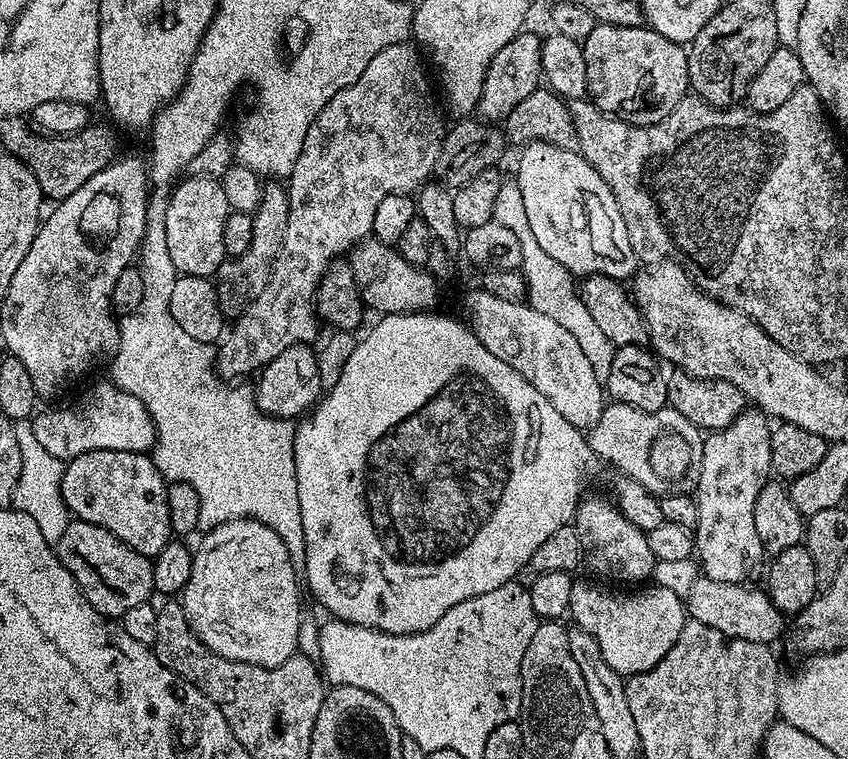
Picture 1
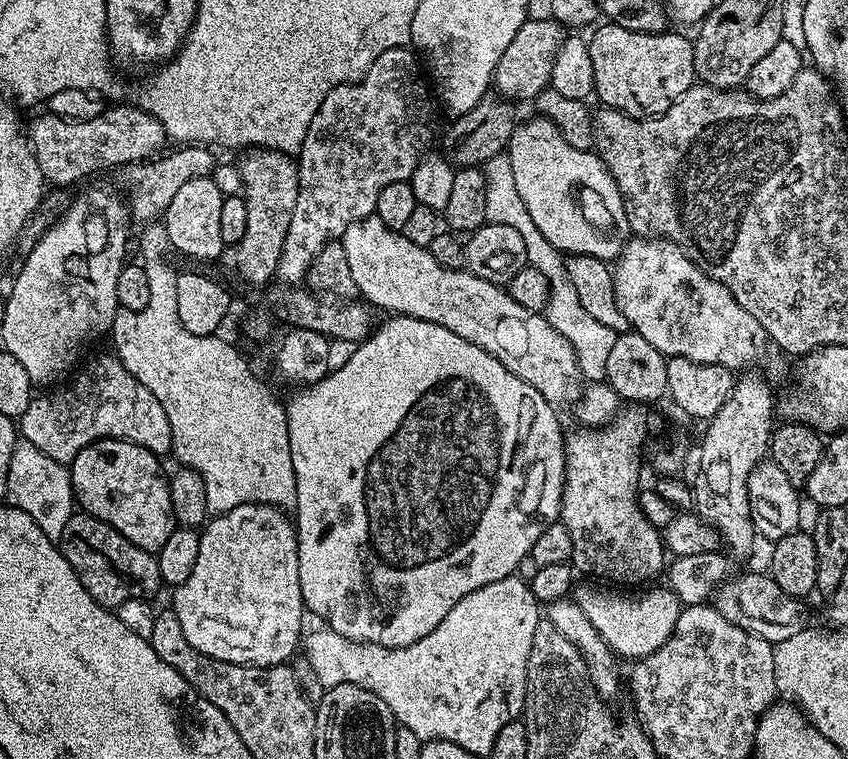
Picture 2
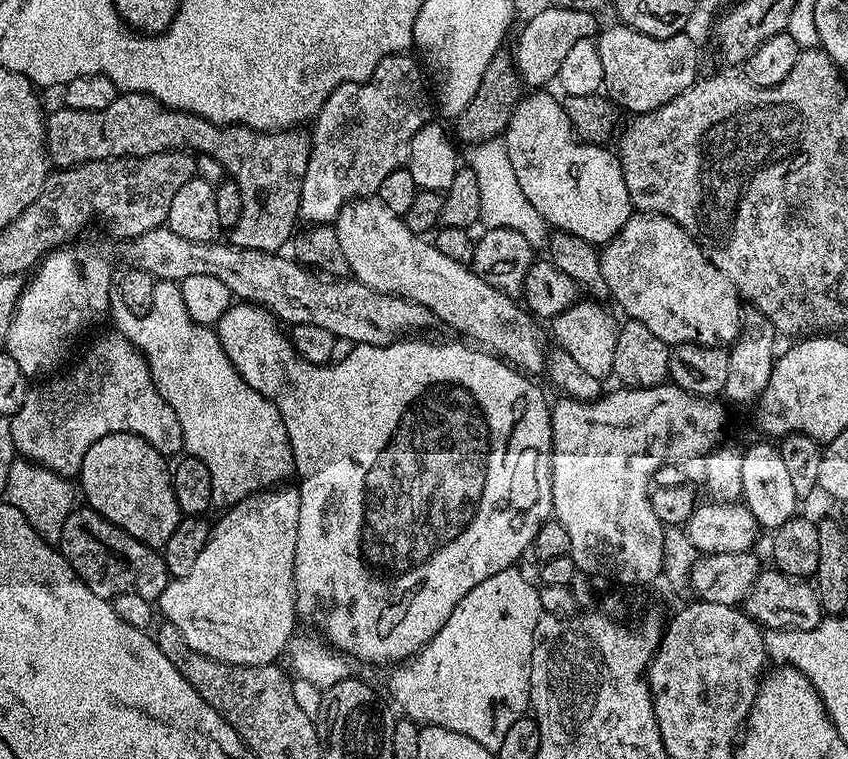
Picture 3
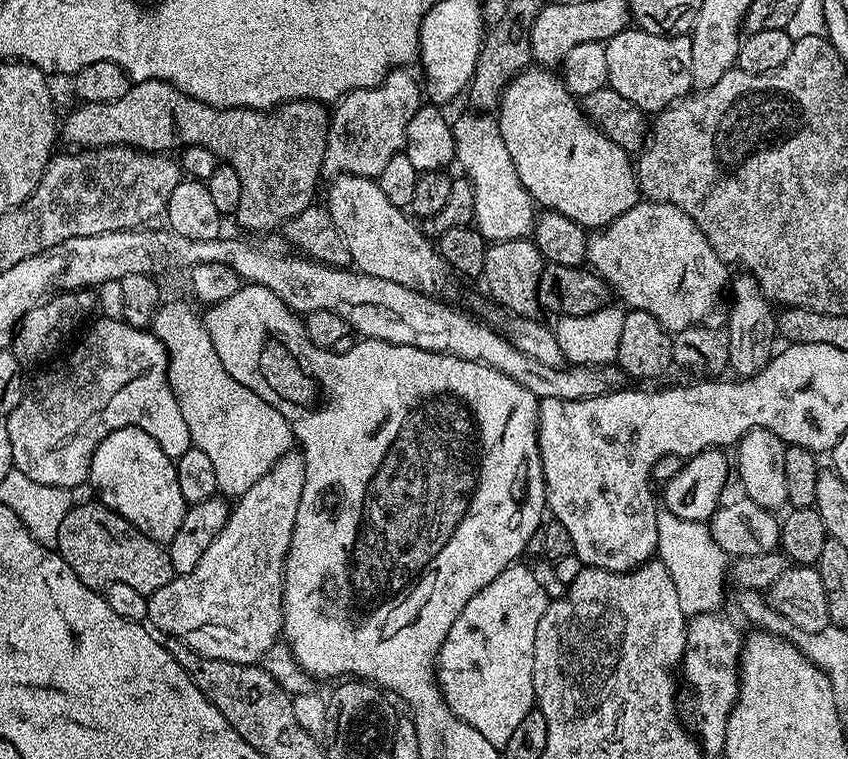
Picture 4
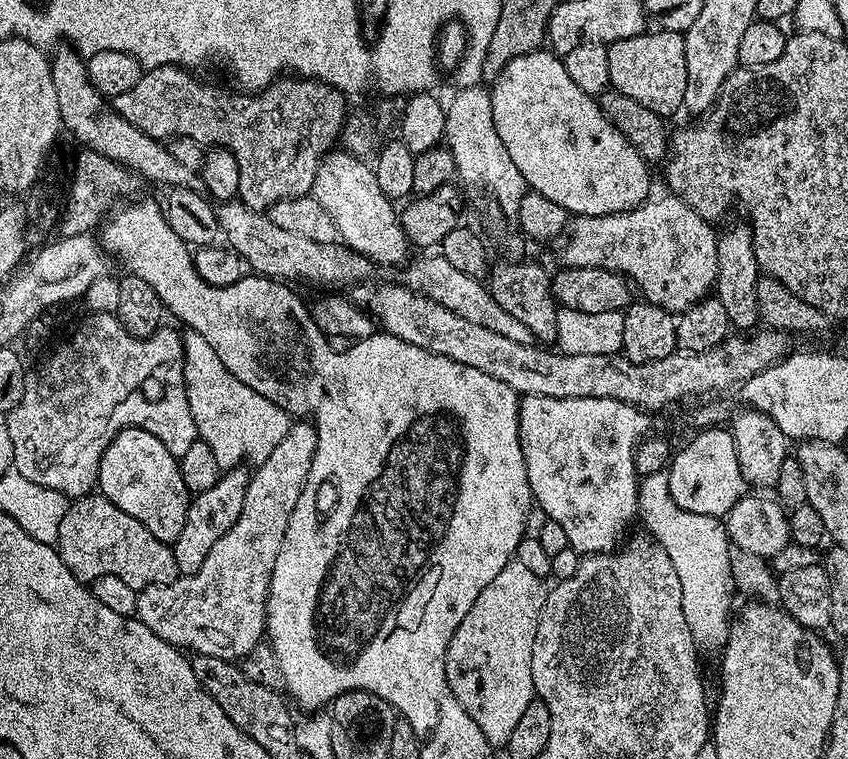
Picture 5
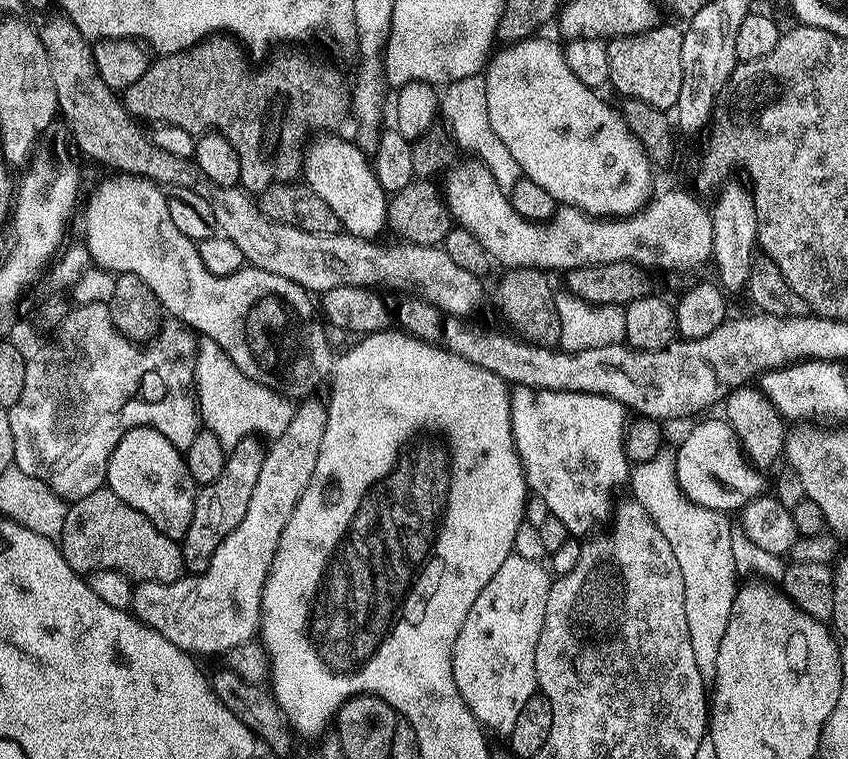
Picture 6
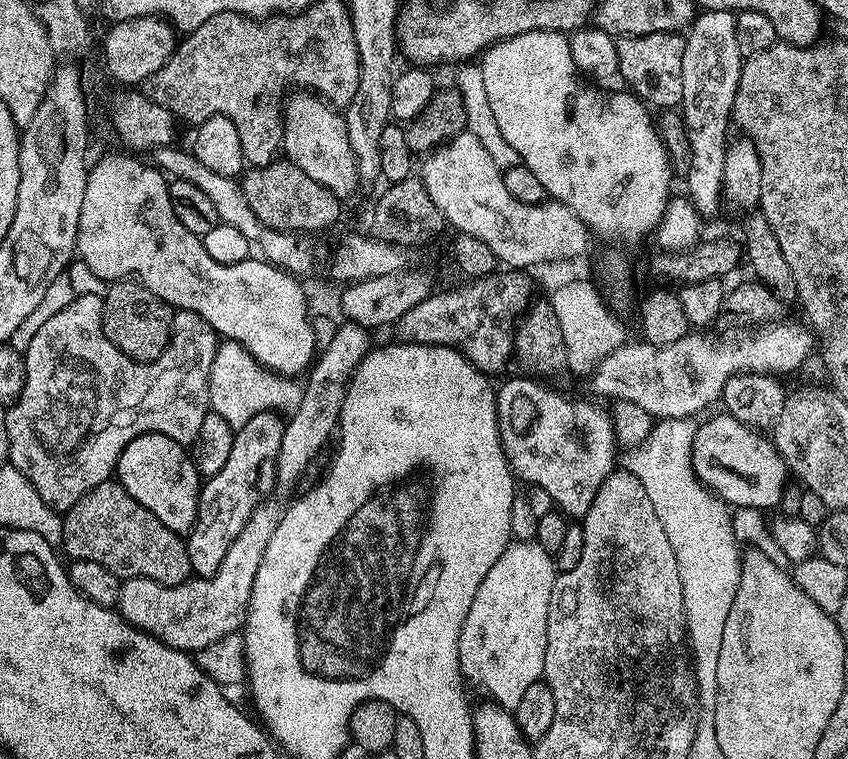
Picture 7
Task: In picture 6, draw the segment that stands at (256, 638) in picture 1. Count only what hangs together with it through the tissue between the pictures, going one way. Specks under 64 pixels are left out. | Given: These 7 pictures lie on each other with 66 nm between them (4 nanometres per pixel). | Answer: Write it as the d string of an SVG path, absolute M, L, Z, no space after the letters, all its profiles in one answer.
M301 399L295 405L290 426L267 445L262 470L258 470L258 482L254 482L254 494L250 494L250 506L246 506L242 522L238 522L238 526L234 526L234 530L230 530L228 537L220 543L218 550L214 550L210 566L206 566L202 573L185 574L169 584L145 580L133 587L130 609L132 615L141 620L147 628L158 630L162 638L174 642L174 646L178 646L182 651L197 657L212 656L215 652L227 654L230 649L249 643L257 635L260 627L262 590L270 566L274 562L282 530L286 522L290 522L290 514L294 514L298 498L302 498L306 486L310 486L314 466L318 466L318 450L322 450L322 438L326 438L328 406L323 399L316 399Z

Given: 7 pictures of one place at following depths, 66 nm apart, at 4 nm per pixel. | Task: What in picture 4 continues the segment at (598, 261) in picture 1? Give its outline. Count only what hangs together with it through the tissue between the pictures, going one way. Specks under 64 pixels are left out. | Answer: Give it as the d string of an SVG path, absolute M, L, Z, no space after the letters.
M529 66L524 71L519 72L508 83L508 88L500 100L498 109L502 142L506 142L506 151L510 153L510 162L514 162L514 170L518 170L518 178L522 178L522 186L526 186L526 190L532 195L533 201L541 209L557 212L558 214L566 214L566 218L570 218L576 224L581 224L586 230L599 230L605 228L610 222L614 222L614 218L626 214L626 210L630 210L641 199L642 193L640 191L640 184L636 180L634 160L622 146L610 142L610 138L606 138L606 134L602 134L599 128L584 115L584 109L578 103L577 97L568 91L568 87L564 85L563 79L557 73L555 76L552 72L555 71L549 70L544 66Z

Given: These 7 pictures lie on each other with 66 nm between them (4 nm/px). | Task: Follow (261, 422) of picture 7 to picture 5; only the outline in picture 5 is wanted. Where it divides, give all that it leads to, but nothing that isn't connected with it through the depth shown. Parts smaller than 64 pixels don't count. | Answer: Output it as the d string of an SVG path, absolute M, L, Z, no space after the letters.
M247 467L227 469L210 486L210 490L202 490L191 497L188 513L186 514L186 526L182 526L182 534L172 543L174 562L178 562L178 570L181 576L193 576L202 570L202 562L206 562L206 554L214 550L214 542L238 522L238 514L242 514L242 502L246 502L246 490L250 479Z

